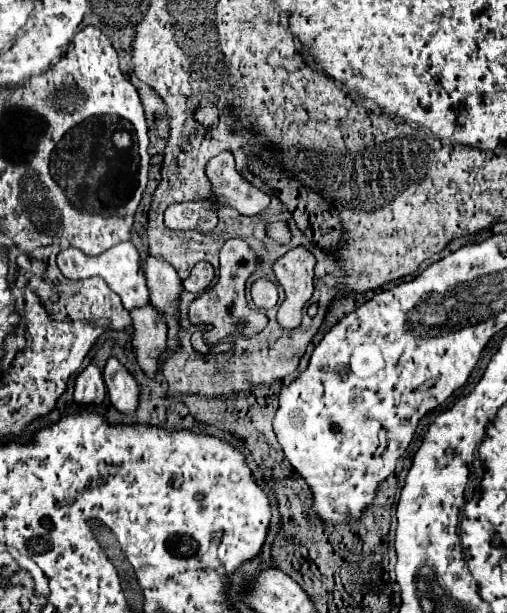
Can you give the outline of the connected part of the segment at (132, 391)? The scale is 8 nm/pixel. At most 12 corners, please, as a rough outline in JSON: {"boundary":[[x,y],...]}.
{"boundary":[[108,359],[104,383],[122,415],[138,409],[138,385],[118,359]]}

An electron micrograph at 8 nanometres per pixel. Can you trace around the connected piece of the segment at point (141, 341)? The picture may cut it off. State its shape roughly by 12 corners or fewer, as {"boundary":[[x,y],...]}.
{"boundary":[[152,305],[132,309],[134,355],[154,379],[166,325]]}

